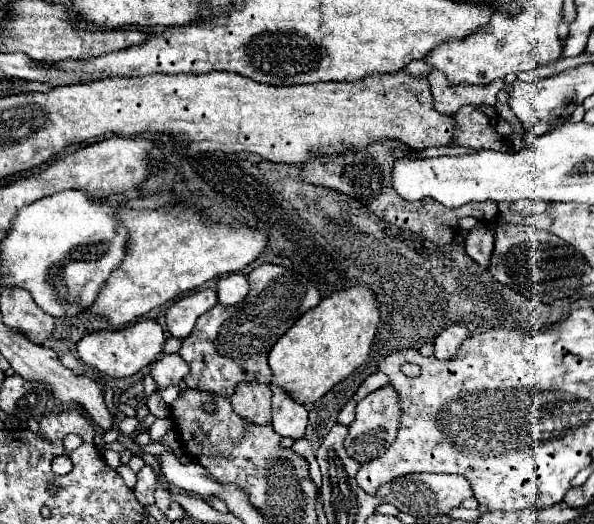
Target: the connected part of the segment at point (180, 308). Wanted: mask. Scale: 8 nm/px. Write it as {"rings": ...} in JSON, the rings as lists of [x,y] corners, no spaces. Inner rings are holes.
{"rings":[[[202,289],[192,295],[186,295],[172,303],[172,307],[166,311],[166,327],[172,337],[184,339],[190,335],[196,319],[212,309],[218,303],[216,291],[212,289]]]}

